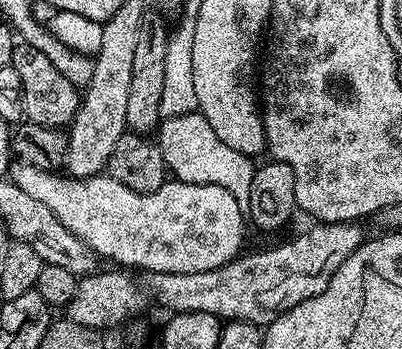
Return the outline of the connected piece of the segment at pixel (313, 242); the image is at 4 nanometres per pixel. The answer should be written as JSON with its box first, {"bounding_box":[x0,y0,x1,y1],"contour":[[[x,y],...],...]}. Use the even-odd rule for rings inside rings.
{"bounding_box":[147,222,366,326],"contour":[[[356,222],[346,224],[322,224],[317,223],[316,228],[309,232],[304,232],[301,236],[296,236],[293,240],[288,240],[285,244],[276,244],[273,248],[266,248],[262,252],[252,252],[241,254],[235,260],[228,264],[222,264],[220,267],[209,272],[199,272],[198,274],[166,274],[165,272],[149,272],[147,287],[156,291],[156,300],[166,307],[172,308],[173,313],[178,312],[205,312],[219,316],[221,321],[231,322],[234,320],[245,320],[247,324],[257,326],[267,326],[273,324],[278,317],[286,314],[294,306],[306,302],[306,298],[314,298],[330,286],[330,278],[358,250],[358,246],[363,244],[366,239],[366,233],[360,229],[361,225]]]}

